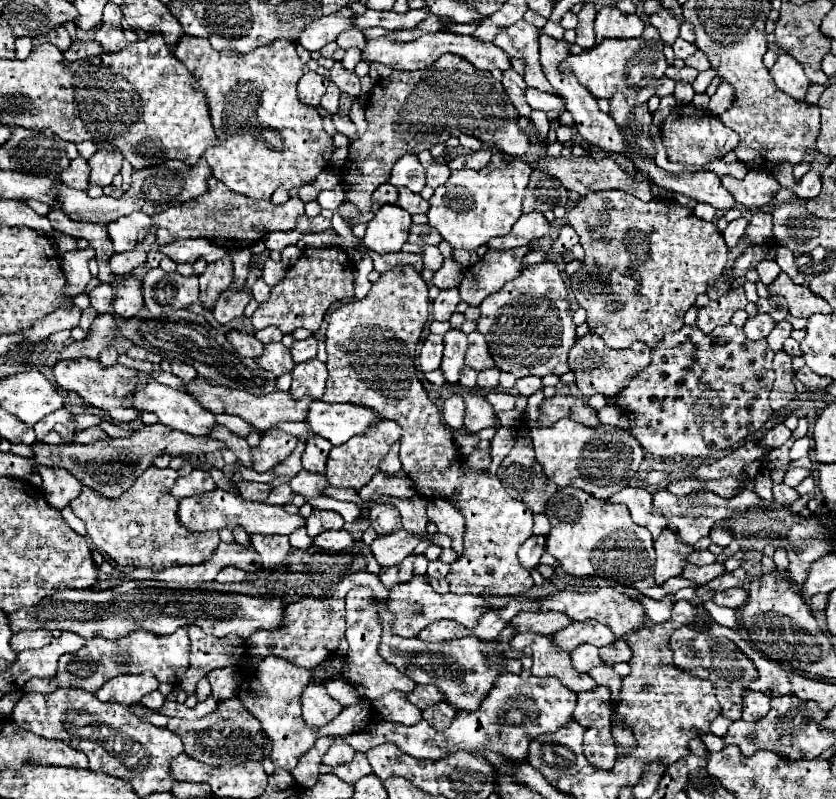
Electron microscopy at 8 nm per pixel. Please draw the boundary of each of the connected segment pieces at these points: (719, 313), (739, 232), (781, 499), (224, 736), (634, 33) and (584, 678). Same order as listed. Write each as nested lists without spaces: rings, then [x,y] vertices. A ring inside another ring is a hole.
[[[734,287],[730,289],[726,295],[718,297],[716,301],[710,301],[706,307],[698,309],[698,319],[696,319],[696,327],[702,333],[712,333],[712,329],[716,325],[728,325],[730,317],[734,315],[734,311],[744,309],[746,307],[746,295],[742,287]]]
[[[744,217],[728,223],[728,227],[722,231],[722,235],[724,235],[724,241],[726,241],[726,247],[728,247],[728,249],[732,249],[732,247],[736,247],[736,245],[738,245],[738,241],[742,239],[742,235],[744,235],[744,229],[746,229],[746,227],[748,227],[748,221],[746,221]]]
[[[774,483],[772,485],[772,493],[774,493],[774,501],[776,503],[786,503],[786,505],[790,505],[792,501],[796,501],[800,495],[792,489],[792,487],[788,487],[788,485],[784,485],[784,483]]]
[[[238,697],[222,701],[214,713],[210,713],[202,719],[196,719],[196,721],[170,719],[168,729],[182,737],[184,753],[198,761],[208,761],[210,757],[218,757],[218,759],[232,759],[236,765],[242,765],[246,761],[264,759],[264,745],[266,745],[264,733],[262,733],[258,721],[238,701]],[[248,735],[254,735],[254,737],[248,737]]]
[[[604,7],[596,15],[596,41],[604,39],[628,39],[628,37],[640,37],[644,31],[642,19],[632,13],[622,13],[616,7]]]
[[[518,633],[510,641],[512,647],[518,649],[532,649],[532,675],[536,677],[558,677],[570,691],[590,691],[596,687],[594,679],[586,673],[576,673],[570,655],[564,651],[558,651],[552,641],[546,635],[534,635],[534,633]]]

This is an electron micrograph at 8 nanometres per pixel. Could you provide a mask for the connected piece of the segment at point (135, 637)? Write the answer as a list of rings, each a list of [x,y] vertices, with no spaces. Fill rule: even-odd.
[[[178,629],[172,635],[154,635],[150,631],[134,631],[118,641],[92,641],[92,645],[84,645],[76,657],[64,655],[58,661],[58,673],[50,681],[50,685],[30,685],[28,691],[50,693],[58,687],[74,687],[96,693],[106,681],[126,673],[144,673],[150,671],[160,683],[178,685],[188,669],[188,655],[190,655],[190,641],[186,629]]]

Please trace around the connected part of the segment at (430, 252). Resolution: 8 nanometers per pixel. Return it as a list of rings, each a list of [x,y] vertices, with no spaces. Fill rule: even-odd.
[[[426,247],[426,253],[424,253],[422,257],[424,257],[424,265],[426,265],[428,269],[438,271],[438,269],[442,267],[444,257],[442,257],[442,253],[438,251],[438,247]]]

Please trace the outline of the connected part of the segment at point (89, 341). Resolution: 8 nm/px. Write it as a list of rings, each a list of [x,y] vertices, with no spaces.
[[[98,315],[96,321],[92,323],[88,337],[62,347],[62,351],[58,353],[58,359],[62,359],[62,361],[64,359],[72,361],[72,359],[82,359],[82,357],[96,359],[102,349],[110,347],[110,341],[112,341],[116,329],[118,329],[118,321],[112,315]]]

